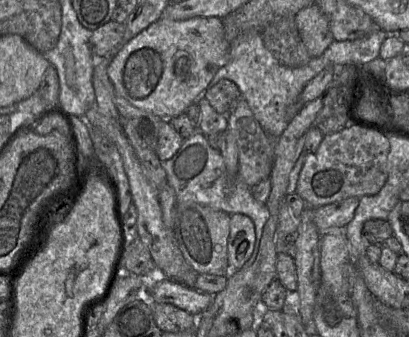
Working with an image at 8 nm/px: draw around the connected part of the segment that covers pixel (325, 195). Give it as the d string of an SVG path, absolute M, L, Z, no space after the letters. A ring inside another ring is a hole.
M355 124L347 125L339 132L324 135L318 149L306 153L296 193L311 208L349 197L375 195L387 180L388 153L389 141L383 132Z

